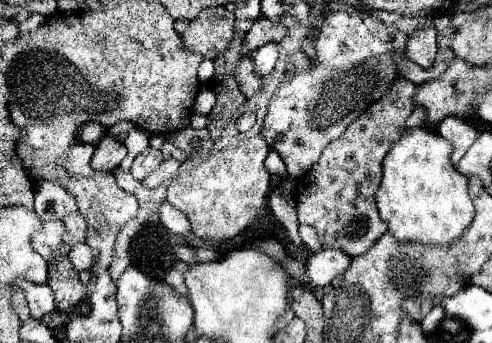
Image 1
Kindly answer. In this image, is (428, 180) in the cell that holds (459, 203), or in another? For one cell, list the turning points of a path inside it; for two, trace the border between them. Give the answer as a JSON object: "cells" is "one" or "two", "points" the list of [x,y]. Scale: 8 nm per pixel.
{"cells":"one","points":[[446,187]]}

